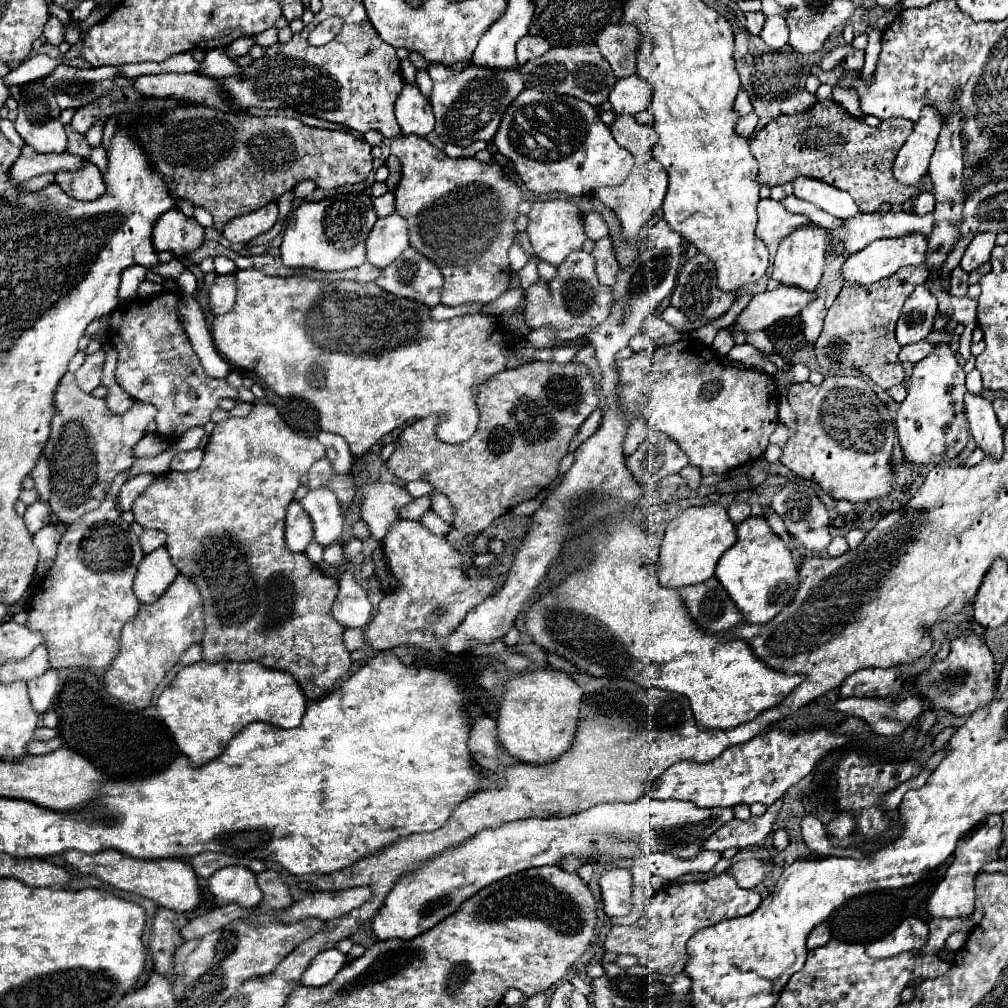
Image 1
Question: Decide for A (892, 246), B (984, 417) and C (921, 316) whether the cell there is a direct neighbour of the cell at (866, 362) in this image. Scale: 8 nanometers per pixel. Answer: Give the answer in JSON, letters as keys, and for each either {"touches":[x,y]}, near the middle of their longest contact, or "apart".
{"A":{"touches":[871,283]},"B":"apart","C":{"touches":[901,311]}}

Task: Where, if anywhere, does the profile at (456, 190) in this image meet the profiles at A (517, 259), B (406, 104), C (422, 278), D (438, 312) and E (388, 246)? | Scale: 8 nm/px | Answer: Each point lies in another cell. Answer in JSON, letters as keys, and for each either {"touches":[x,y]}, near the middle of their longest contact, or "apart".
{"A":{"touches":[508,256]},"B":{"touches":[413,134]},"C":{"touches":[435,264]},"D":{"touches":[460,304]},"E":{"touches":[407,224]}}

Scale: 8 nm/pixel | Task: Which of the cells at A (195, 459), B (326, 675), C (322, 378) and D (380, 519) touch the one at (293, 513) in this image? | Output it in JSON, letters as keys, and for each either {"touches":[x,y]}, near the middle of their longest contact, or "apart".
{"A":"apart","B":{"touches":[284,533]},"C":"apart","D":"apart"}

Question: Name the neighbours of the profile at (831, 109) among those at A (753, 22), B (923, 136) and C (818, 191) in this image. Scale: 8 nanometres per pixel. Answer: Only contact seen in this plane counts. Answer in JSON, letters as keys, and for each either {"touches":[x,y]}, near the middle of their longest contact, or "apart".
{"A":"apart","B":{"touches":[894,160]},"C":{"touches":[832,185]}}

